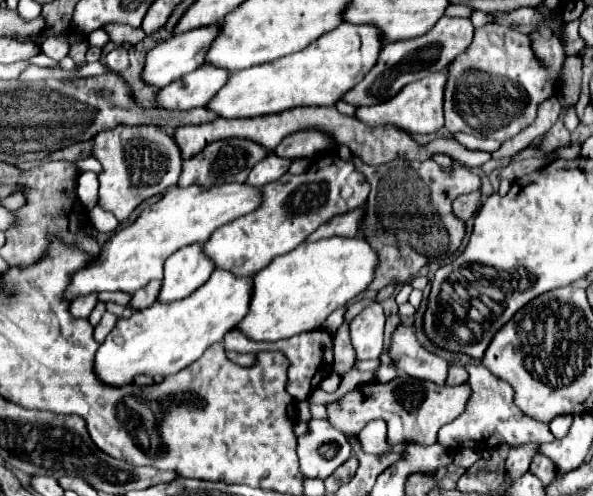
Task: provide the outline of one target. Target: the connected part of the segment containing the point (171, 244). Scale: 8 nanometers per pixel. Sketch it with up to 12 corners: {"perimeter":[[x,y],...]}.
{"perimeter":[[247,183],[169,187],[65,297],[135,293],[189,243],[255,211]]}

